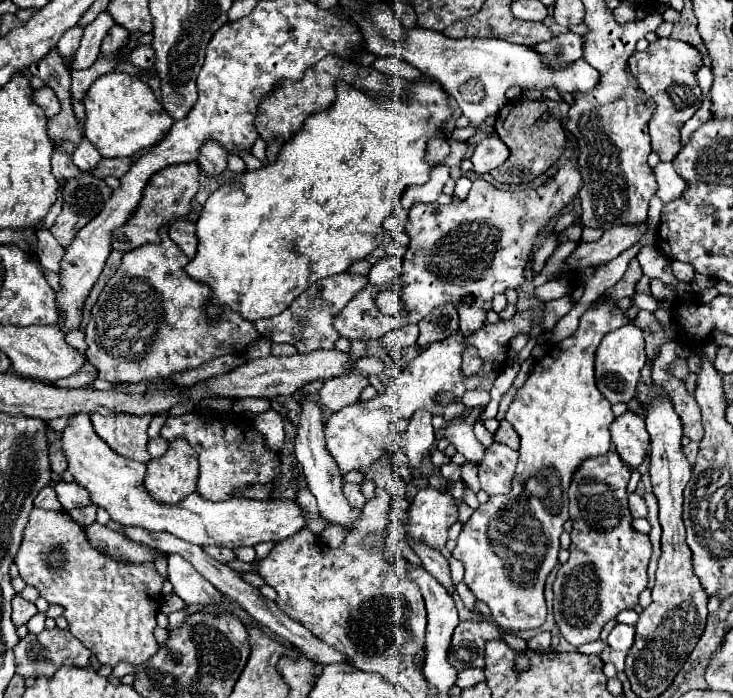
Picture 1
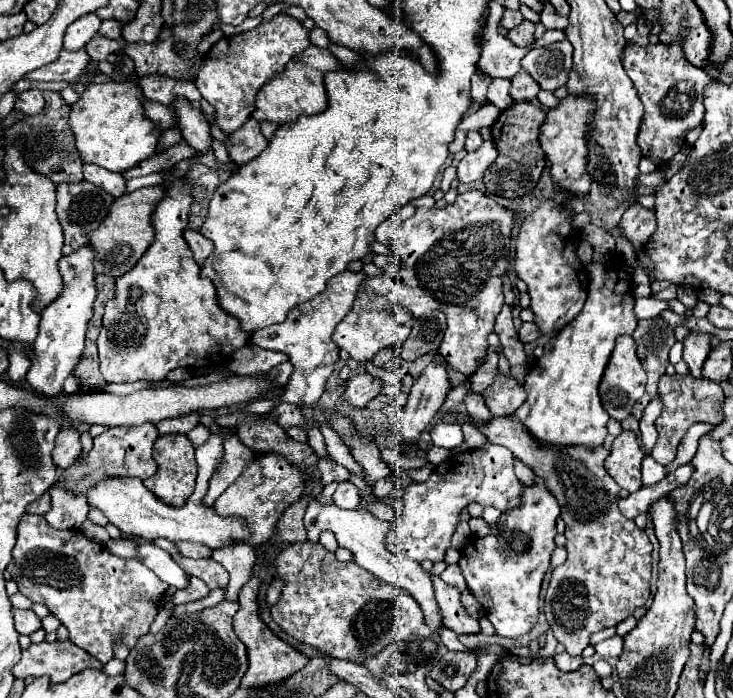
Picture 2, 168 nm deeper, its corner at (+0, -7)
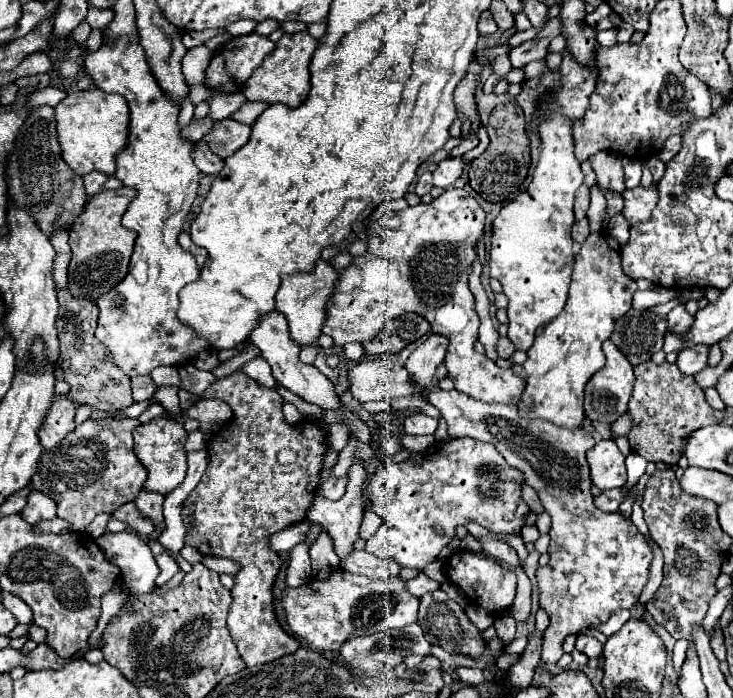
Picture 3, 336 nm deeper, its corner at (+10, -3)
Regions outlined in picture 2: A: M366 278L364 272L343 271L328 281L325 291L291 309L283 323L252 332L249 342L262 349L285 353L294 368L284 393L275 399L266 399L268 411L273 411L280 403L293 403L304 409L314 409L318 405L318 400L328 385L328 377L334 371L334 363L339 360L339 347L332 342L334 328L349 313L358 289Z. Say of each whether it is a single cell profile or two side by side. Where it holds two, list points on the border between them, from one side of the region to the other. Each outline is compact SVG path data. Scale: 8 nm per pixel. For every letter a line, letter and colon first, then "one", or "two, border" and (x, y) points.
A: one

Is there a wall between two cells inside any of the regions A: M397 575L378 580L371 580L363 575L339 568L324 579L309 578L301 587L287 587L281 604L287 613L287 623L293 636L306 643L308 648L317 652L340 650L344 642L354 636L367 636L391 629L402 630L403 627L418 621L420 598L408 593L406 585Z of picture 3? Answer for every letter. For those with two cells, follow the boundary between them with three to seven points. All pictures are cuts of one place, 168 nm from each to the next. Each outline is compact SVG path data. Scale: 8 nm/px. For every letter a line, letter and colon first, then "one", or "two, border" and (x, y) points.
A: one

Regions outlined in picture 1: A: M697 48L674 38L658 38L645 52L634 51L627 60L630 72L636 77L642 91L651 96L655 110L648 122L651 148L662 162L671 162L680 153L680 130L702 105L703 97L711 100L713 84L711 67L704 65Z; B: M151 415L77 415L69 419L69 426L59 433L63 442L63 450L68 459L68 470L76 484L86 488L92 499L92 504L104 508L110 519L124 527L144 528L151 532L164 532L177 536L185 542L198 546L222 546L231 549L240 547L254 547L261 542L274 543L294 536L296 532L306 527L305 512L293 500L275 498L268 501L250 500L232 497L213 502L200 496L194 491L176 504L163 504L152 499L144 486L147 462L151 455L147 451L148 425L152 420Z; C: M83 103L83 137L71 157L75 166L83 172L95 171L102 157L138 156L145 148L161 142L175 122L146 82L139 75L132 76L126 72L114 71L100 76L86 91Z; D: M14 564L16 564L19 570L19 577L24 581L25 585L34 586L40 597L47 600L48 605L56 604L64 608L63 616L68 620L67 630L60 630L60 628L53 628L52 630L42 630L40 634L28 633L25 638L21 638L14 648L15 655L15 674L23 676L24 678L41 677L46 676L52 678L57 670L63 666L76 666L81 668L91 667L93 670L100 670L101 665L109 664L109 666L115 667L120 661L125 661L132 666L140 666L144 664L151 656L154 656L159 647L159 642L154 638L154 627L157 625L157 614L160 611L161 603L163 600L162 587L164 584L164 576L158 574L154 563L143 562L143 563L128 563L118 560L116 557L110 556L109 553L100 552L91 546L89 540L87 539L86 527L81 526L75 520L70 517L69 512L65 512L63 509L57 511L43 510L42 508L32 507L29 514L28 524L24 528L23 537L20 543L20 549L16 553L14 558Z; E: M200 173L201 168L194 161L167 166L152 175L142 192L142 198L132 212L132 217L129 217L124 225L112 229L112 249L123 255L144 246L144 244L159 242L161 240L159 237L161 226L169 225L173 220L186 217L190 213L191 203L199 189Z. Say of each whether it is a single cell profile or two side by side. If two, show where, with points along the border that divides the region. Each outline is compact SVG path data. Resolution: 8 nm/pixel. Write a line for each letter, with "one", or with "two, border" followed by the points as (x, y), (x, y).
A: two, border (703, 64), (696, 73), (696, 79), (703, 96)
B: two, border (90, 415), (89, 419), (93, 431), (114, 451), (129, 459), (146, 464)
C: two, border (83, 137), (94, 146), (102, 156)
D: two, border (67, 628), (93, 654), (100, 665)
E: one

